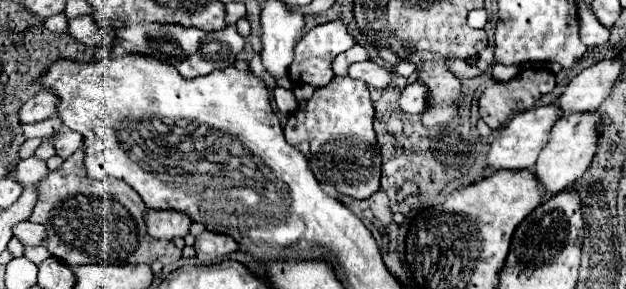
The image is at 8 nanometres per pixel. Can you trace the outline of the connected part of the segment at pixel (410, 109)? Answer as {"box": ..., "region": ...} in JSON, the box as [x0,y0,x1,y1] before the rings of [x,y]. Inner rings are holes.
{"box":[398,83,426,115],"region":[[[410,83],[398,97],[398,105],[408,115],[418,115],[426,109],[426,87],[422,83]]]}

